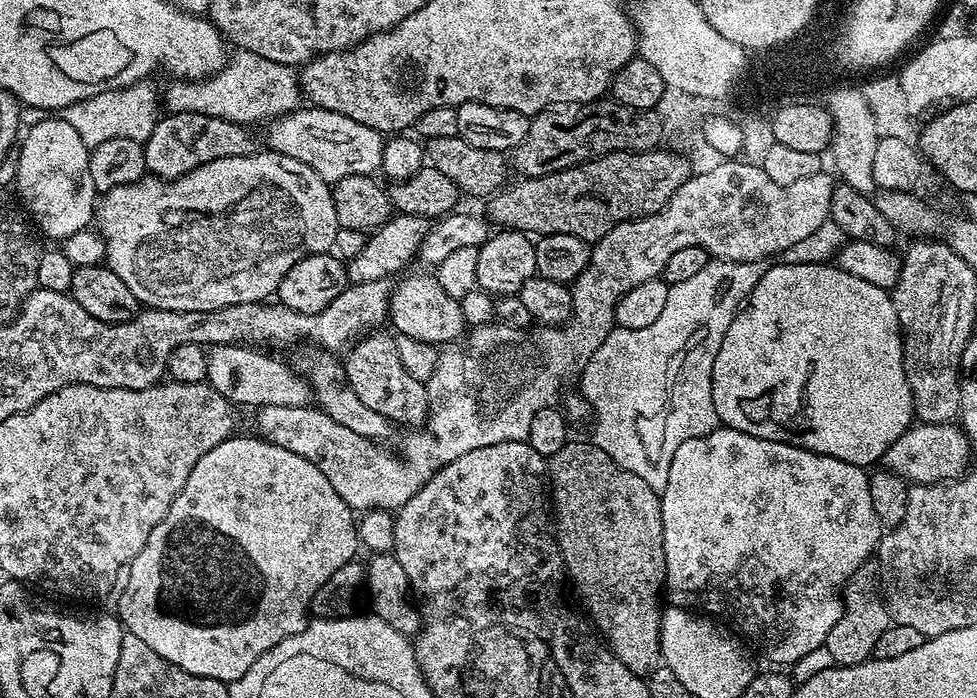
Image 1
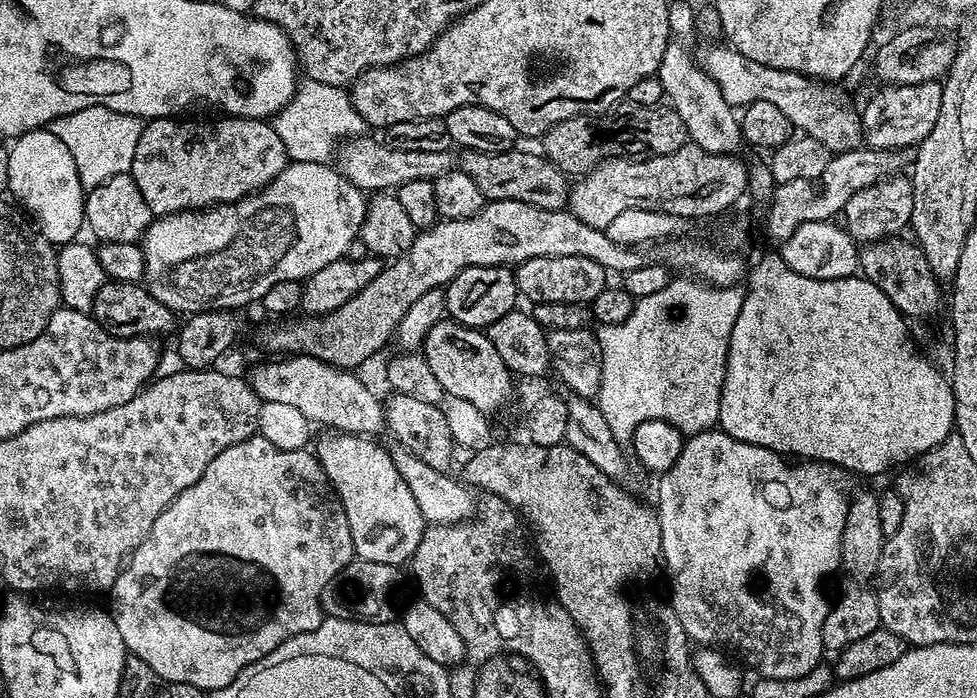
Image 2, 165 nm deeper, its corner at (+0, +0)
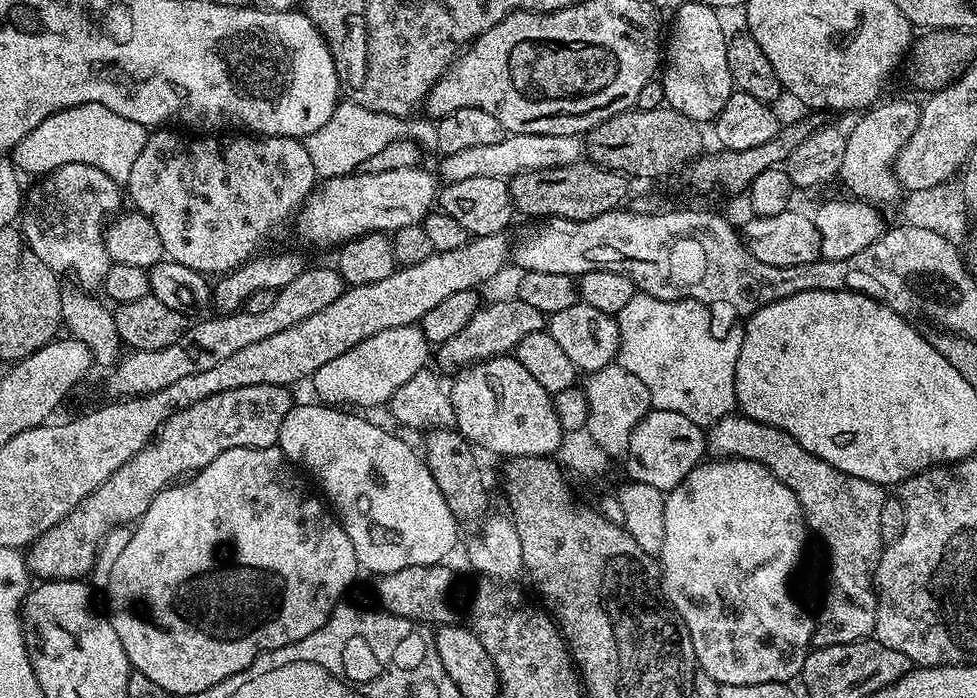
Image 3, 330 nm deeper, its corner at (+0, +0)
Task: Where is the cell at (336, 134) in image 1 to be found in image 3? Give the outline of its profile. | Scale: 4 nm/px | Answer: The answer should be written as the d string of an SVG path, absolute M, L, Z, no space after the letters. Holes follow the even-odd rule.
M505 134L502 142L493 142L490 146L469 146L467 150L458 150L458 154L440 156L438 176L444 184L463 182L465 178L498 178L508 180L520 172L550 170L558 166L570 166L582 156L580 136L566 134Z

